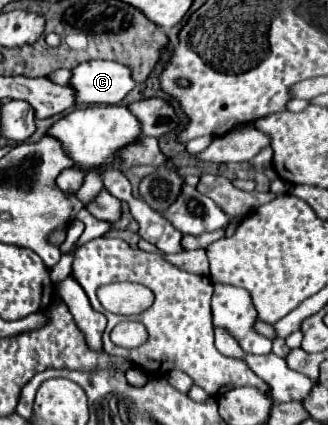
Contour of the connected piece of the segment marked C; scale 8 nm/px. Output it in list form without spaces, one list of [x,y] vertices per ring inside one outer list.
[[[88,61],[72,69],[72,83],[78,105],[116,105],[136,85],[124,63]]]

